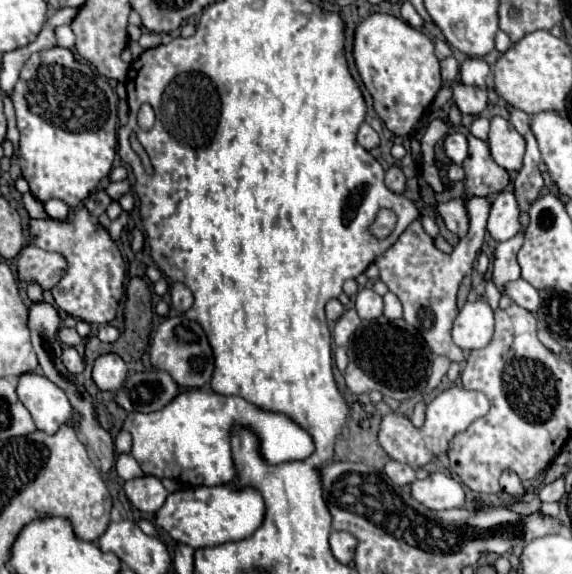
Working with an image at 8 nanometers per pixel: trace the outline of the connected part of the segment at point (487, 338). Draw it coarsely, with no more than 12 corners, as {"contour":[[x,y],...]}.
{"contour":[[485,300],[467,302],[453,324],[463,350],[483,348],[495,330]]}

